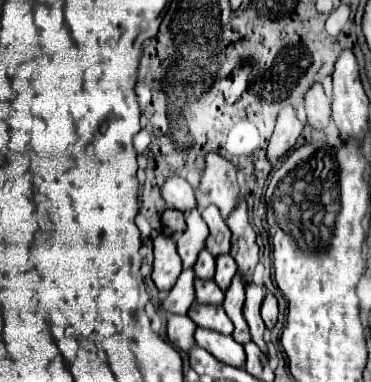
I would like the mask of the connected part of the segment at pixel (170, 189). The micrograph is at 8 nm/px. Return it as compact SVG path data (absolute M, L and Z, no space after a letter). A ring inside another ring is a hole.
M168 177L164 181L164 185L160 187L162 191L162 197L166 201L166 207L174 207L174 209L180 209L184 213L192 211L196 207L196 199L194 199L194 189L192 185L182 179L182 177Z

